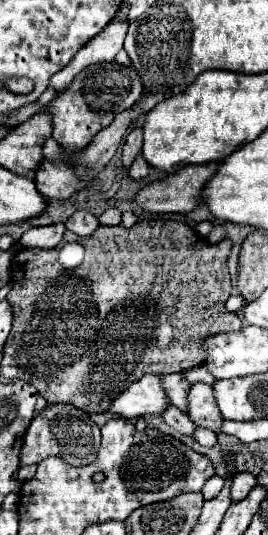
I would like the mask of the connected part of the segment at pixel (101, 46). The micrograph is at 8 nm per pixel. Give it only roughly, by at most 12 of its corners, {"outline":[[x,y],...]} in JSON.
{"outline":[[110,22],[48,86],[62,92],[82,68],[114,60],[128,24]]}

